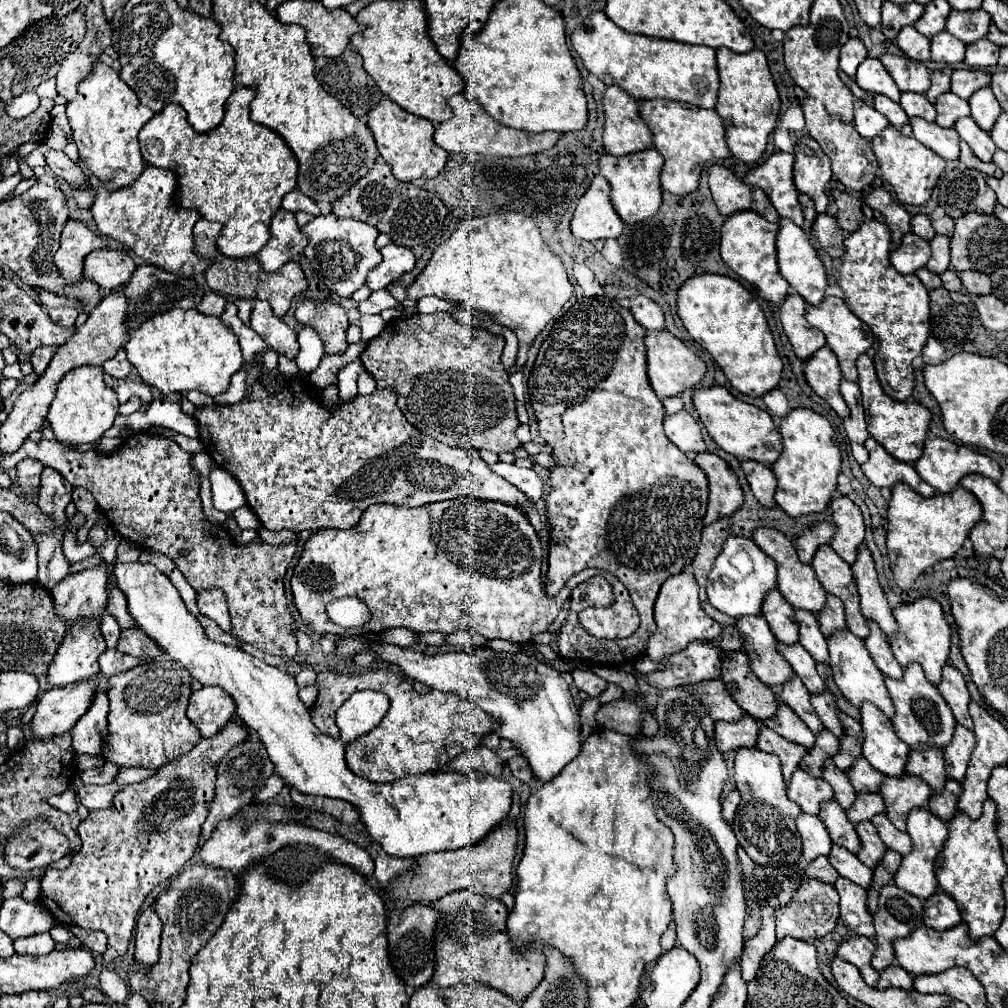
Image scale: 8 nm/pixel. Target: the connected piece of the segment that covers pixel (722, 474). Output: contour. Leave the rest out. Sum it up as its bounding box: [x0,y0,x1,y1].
[693,452,745,526]

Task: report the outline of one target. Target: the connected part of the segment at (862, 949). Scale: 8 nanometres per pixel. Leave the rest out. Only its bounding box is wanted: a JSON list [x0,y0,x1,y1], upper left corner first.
[837,934,879,986]

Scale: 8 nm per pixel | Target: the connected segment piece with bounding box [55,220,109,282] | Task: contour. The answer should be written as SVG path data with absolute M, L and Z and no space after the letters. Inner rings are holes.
M69 220L63 228L61 248L55 254L55 264L69 282L79 282L83 276L85 256L93 250L105 248L109 240L91 232L81 220Z

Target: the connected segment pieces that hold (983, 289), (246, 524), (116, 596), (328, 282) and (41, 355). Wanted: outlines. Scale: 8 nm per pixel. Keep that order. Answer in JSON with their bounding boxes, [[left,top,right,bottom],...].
[[959,270,993,296],[233,506,261,530],[107,588,135,628],[303,214,381,298],[31,348,57,374]]

